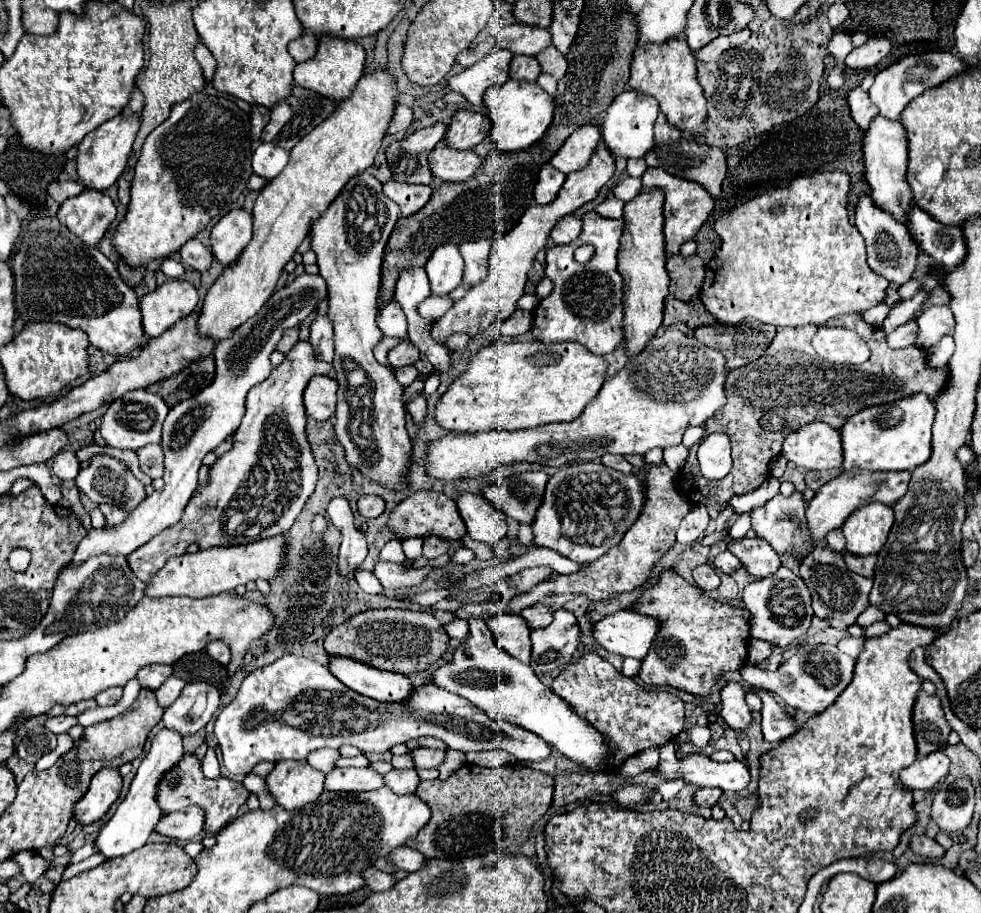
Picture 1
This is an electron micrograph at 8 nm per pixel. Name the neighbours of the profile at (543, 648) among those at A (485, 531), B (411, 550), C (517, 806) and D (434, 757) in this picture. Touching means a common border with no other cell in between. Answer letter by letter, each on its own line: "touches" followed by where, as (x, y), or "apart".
A: apart
B: apart
C: apart
D: apart

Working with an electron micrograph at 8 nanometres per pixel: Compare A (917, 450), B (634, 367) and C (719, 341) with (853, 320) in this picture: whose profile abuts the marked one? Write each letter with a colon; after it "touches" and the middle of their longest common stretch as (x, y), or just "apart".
A: touches (887, 403)
B: touches (725, 400)
C: touches (760, 356)

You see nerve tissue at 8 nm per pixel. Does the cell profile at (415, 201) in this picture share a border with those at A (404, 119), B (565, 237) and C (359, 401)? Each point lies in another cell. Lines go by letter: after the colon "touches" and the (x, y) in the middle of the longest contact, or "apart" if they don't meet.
A: apart
B: apart
C: touches (390, 199)

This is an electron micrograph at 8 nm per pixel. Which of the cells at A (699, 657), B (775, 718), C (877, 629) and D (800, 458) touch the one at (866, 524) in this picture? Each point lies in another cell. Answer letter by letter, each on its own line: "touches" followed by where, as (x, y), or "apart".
A: apart
B: apart
C: apart
D: apart

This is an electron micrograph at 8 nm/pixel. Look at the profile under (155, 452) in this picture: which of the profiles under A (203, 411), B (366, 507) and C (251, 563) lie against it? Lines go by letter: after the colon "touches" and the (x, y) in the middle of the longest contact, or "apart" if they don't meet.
A: touches (163, 459)
B: apart
C: apart

